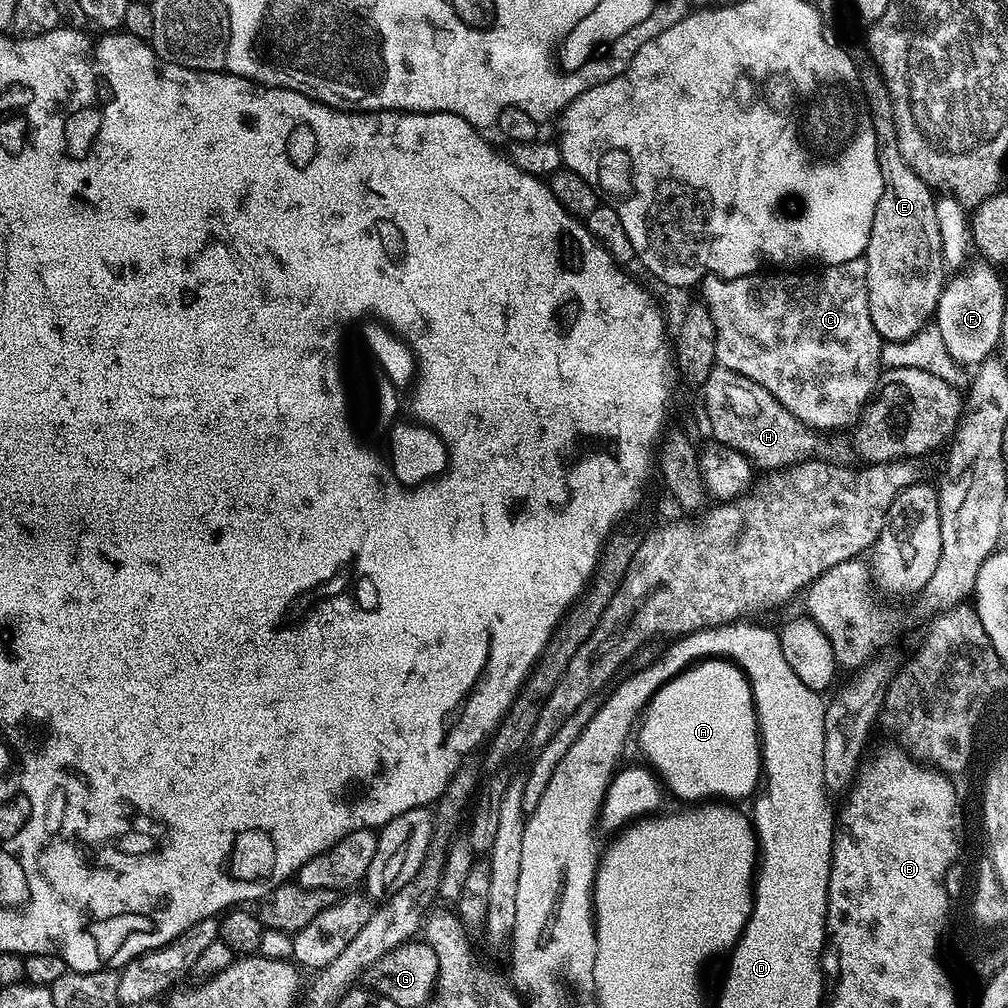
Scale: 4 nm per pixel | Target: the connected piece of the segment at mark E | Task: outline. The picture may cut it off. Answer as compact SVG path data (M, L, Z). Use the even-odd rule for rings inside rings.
M891 122L877 123L878 166L882 170L884 189L878 198L878 216L874 216L874 236L908 234L908 332L918 335L924 325L936 315L938 298L946 283L946 267L943 260L942 237L935 213L937 197L929 184L908 165L898 148L896 126Z

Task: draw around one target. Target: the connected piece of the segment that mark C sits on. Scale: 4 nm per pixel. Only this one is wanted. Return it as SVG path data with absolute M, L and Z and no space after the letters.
M863 256L854 258L850 262L842 262L841 264L829 264L825 270L816 270L820 272L808 272L803 276L803 271L800 270L788 270L785 276L764 276L765 274L753 274L751 276L739 276L738 278L730 278L729 280L723 280L721 276L705 276L702 281L702 299L707 304L710 314L714 318L714 330L716 331L716 362L719 367L730 370L731 372L737 372L742 374L746 378L750 378L750 382L758 382L758 386L762 386L762 390L770 390L770 394L774 394L774 398L778 398L778 402L782 402L782 406L786 406L786 410L790 410L790 414L794 414L802 422L809 424L811 428L817 430L848 430L853 427L861 419L862 413L869 400L872 399L877 384L880 382L882 375L882 365L880 362L880 350L882 347L882 341L878 330L874 330L874 322L870 318L870 302L868 301L868 287L866 286L866 262Z

